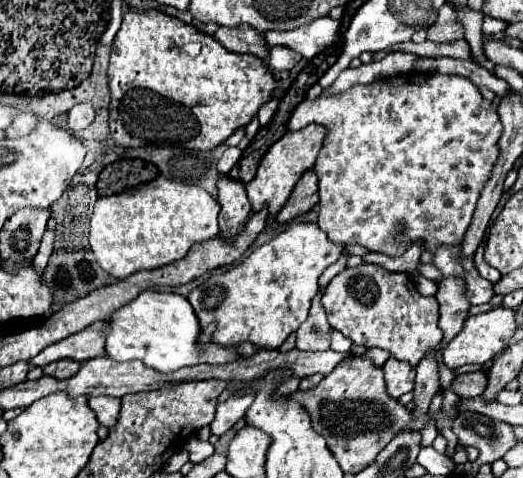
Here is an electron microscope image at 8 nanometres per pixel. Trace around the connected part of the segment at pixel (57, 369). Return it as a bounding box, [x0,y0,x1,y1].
[44,359,80,379]

